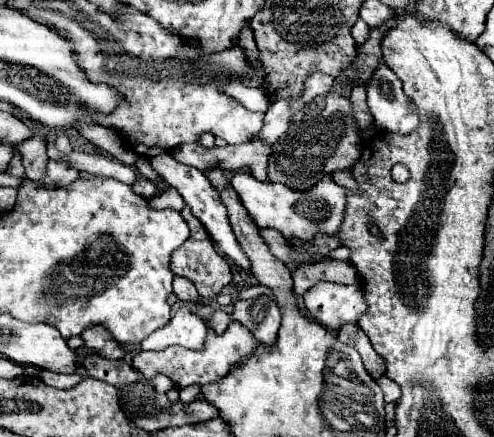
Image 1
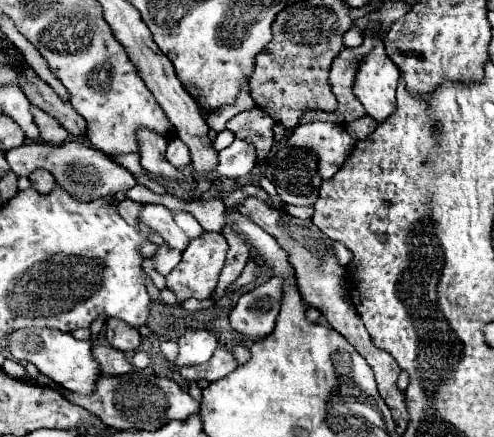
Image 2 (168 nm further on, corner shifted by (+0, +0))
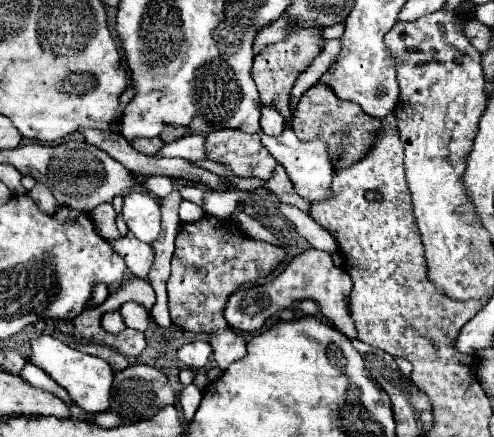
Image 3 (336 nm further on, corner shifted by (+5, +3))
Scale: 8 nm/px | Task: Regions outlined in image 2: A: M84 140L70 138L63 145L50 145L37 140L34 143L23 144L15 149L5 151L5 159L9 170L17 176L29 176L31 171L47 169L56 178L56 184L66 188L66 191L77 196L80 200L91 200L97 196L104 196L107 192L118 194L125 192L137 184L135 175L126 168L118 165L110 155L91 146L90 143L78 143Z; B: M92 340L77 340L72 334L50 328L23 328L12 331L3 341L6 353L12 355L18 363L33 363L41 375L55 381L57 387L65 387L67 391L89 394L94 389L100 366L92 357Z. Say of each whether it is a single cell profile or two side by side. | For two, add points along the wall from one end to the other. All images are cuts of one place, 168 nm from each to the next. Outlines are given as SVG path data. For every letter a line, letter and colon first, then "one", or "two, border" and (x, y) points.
A: one
B: one

